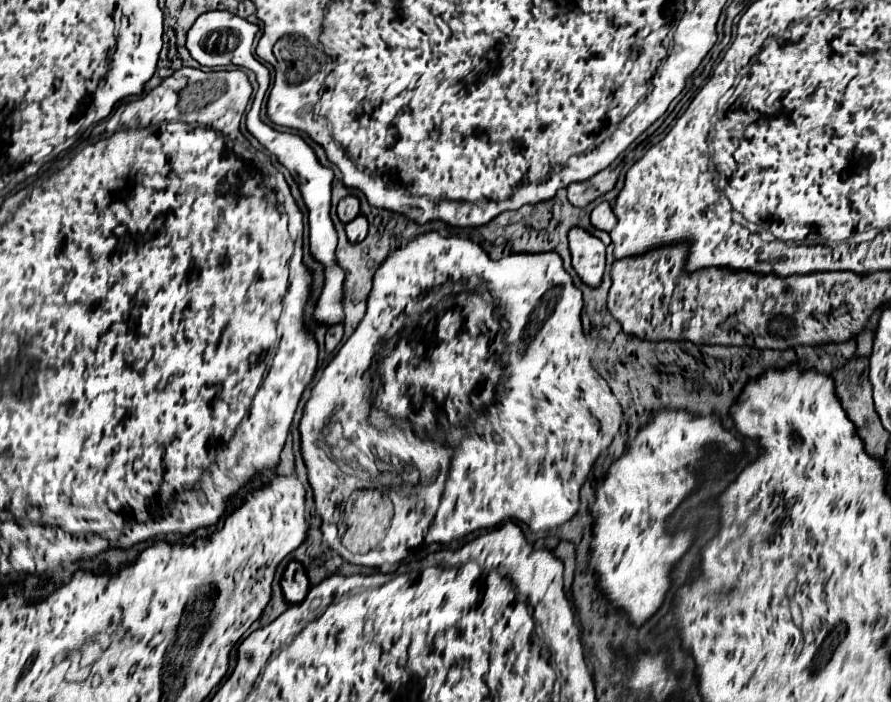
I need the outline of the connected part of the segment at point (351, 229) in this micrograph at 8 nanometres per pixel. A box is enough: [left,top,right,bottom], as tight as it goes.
[345,215,369,243]

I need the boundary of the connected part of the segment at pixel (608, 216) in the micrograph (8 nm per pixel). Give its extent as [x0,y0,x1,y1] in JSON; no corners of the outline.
[591,201,617,233]

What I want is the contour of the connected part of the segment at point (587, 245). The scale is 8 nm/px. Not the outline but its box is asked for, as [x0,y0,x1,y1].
[569,227,605,289]

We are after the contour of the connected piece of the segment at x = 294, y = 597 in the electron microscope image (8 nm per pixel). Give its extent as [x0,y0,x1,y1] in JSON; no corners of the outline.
[281,561,311,605]

